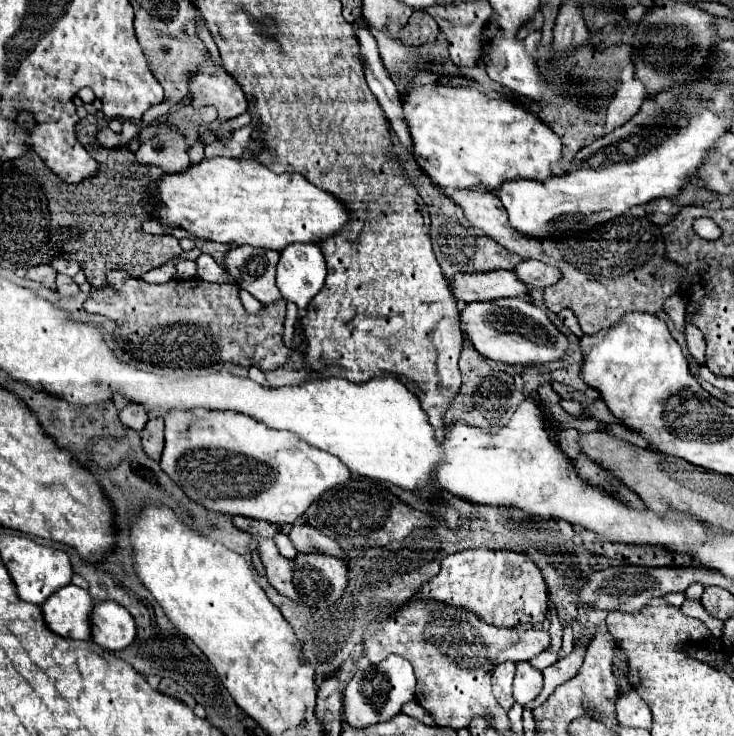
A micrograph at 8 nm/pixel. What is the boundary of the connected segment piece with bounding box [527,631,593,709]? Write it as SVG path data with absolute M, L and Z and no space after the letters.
M581 631L577 635L577 639L573 641L573 651L571 655L559 659L557 663L553 663L551 667L547 667L543 671L543 677L545 677L545 685L543 685L543 691L539 693L539 697L535 701L531 701L527 707L529 709L535 709L539 707L541 703L547 701L547 697L555 691L557 685L561 685L563 681L569 681L581 667L583 659L585 659L585 653L587 653L587 643L593 639L593 633L591 631Z

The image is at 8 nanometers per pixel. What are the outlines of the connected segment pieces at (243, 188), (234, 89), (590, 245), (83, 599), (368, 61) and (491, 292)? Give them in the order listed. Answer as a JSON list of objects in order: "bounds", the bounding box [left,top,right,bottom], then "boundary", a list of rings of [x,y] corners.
[{"bounds":[151,159,351,251],"boundary":[[[203,159],[199,165],[187,169],[187,173],[163,175],[159,193],[159,205],[157,209],[151,209],[157,219],[179,225],[199,239],[219,241],[227,245],[251,245],[283,251],[291,243],[321,243],[351,223],[351,211],[333,193],[315,187],[299,173],[273,173],[269,167],[255,159]]]},{"bounds":[189,59,247,119],"boundary":[[[209,59],[189,83],[195,105],[215,105],[221,119],[231,119],[247,111],[247,99],[231,75]]]},{"bounds":[445,189,685,335],"boundary":[[[445,189],[445,195],[459,205],[467,221],[483,231],[505,249],[519,253],[523,259],[537,259],[559,267],[563,277],[557,285],[545,289],[545,305],[559,313],[563,307],[575,311],[583,335],[593,335],[619,321],[625,311],[659,313],[663,301],[677,295],[685,279],[685,269],[665,257],[661,229],[645,217],[623,215],[607,225],[559,241],[527,241],[507,225],[503,203],[491,191],[481,189]]]},{"bounds":[41,585,95,639],"boundary":[[[67,585],[47,599],[41,611],[53,633],[59,633],[67,639],[91,639],[93,607],[95,601],[85,589]]]},{"bounds":[355,25,413,151],"boundary":[[[361,25],[355,31],[355,35],[361,45],[361,57],[363,57],[363,65],[365,65],[367,85],[369,85],[371,93],[377,97],[387,121],[391,123],[391,129],[395,131],[395,135],[399,137],[403,147],[413,151],[413,139],[411,139],[407,121],[403,117],[403,99],[401,99],[395,83],[387,77],[383,63],[379,61],[379,51],[375,49],[375,39],[371,37],[371,33],[367,33],[365,25]]]},{"bounds":[453,273,529,303],"boundary":[[[471,273],[455,277],[453,295],[465,303],[471,301],[495,301],[501,297],[525,297],[529,293],[527,285],[513,273]]]}]

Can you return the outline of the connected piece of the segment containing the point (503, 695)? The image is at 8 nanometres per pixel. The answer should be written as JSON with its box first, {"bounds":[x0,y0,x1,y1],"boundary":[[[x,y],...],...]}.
{"bounds":[493,661,515,709],"boundary":[[[505,661],[501,665],[497,665],[493,669],[493,695],[499,701],[499,705],[503,709],[511,709],[513,701],[511,701],[511,683],[513,683],[513,675],[515,675],[515,661]]]}

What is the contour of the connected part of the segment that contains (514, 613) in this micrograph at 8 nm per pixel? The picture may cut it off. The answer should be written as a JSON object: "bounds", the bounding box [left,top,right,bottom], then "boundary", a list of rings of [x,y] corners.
{"bounds":[415,547,547,627],"boundary":[[[479,547],[479,549],[467,549],[467,551],[447,555],[441,561],[439,573],[433,575],[425,585],[421,585],[421,589],[417,589],[415,599],[463,607],[463,609],[475,613],[483,623],[489,623],[495,627],[515,627],[521,623],[531,623],[535,627],[539,623],[543,623],[543,619],[547,615],[547,585],[545,585],[541,571],[537,569],[537,565],[531,559],[527,559],[521,553],[509,551],[509,549],[495,551],[495,549]]]}

